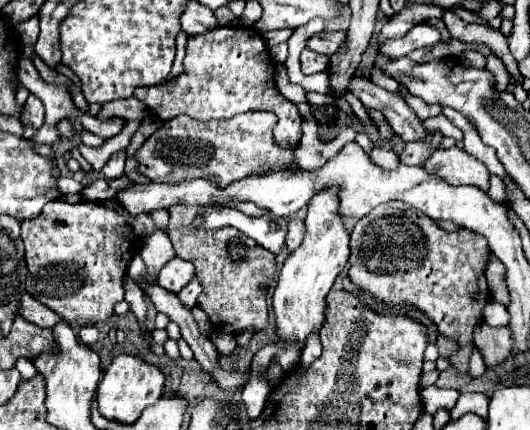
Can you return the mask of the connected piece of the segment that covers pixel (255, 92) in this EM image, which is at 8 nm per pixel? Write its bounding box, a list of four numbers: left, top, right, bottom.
[134,25,300,143]

